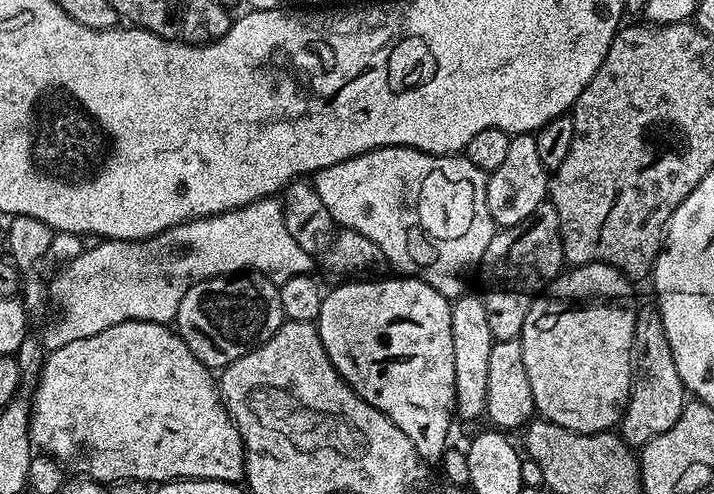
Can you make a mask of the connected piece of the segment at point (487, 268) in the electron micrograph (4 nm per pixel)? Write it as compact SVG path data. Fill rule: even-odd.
M551 202L540 204L532 219L495 232L490 238L490 246L486 246L486 254L480 260L478 272L484 275L488 284L524 284L525 289L492 288L483 293L486 319L490 322L493 341L519 337L534 299L533 294L539 293L542 286L551 284L565 264L558 210Z

